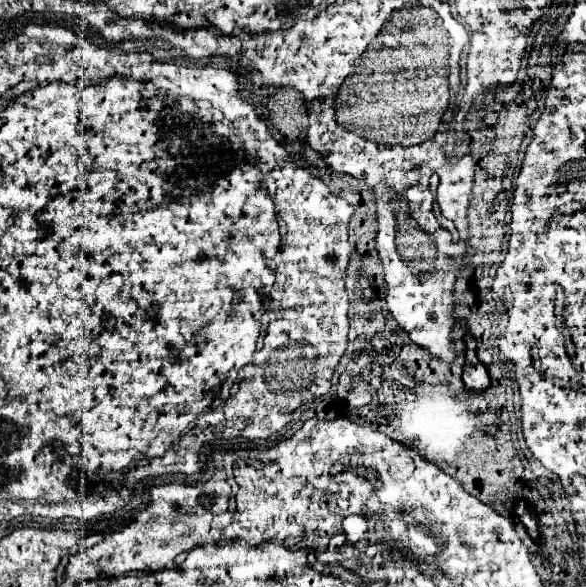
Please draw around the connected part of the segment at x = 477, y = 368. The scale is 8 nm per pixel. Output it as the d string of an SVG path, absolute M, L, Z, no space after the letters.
M466 336L466 364L464 364L464 384L470 390L484 390L490 386L490 376L476 356L476 340Z

